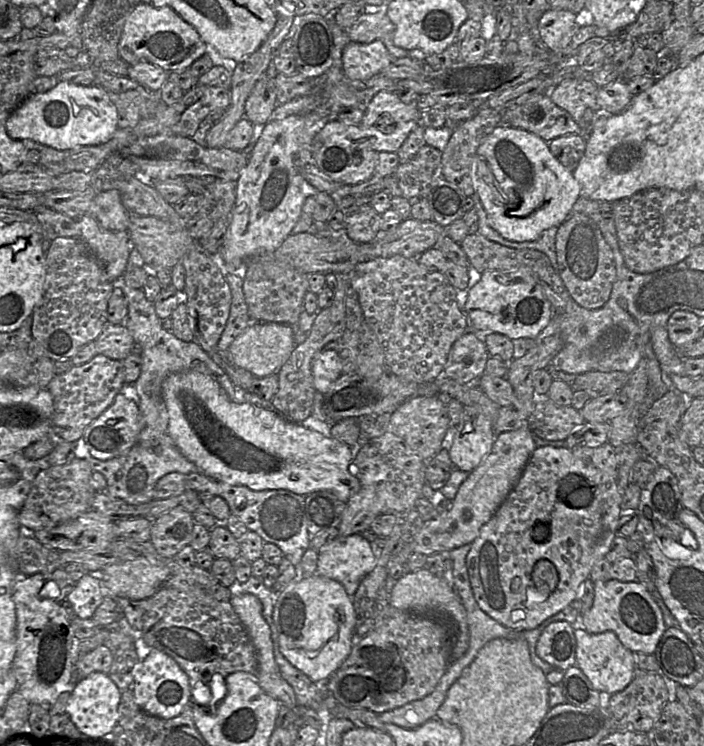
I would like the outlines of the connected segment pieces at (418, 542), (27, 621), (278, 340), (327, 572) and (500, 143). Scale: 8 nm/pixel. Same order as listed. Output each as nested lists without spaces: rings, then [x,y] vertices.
[[[527,426],[498,434],[491,452],[461,484],[452,501],[452,508],[440,512],[426,522],[414,536],[412,552],[428,557],[431,554],[451,551],[462,545],[471,544],[479,535],[481,527],[492,518],[514,488],[536,448],[533,433]]]
[[[36,573],[35,575],[17,574],[17,581],[14,583],[12,587],[12,598],[16,608],[16,633],[15,633],[16,653],[12,662],[12,672],[17,681],[16,690],[20,691],[23,697],[30,704],[40,704],[46,707],[50,707],[51,705],[53,705],[61,693],[71,692],[75,682],[79,679],[78,677],[76,677],[75,665],[77,660],[79,659],[79,644],[81,641],[74,636],[73,630],[70,624],[70,619],[68,618],[68,615],[65,609],[63,608],[63,606],[61,605],[61,603],[57,602],[56,600],[52,598],[41,597],[41,591],[49,581],[55,582],[55,580],[52,580],[52,579],[50,580],[45,579],[44,575],[41,573]]]
[[[258,322],[246,328],[230,345],[229,359],[256,377],[278,374],[296,348],[291,325],[274,322]]]
[[[359,534],[338,536],[319,549],[316,574],[338,581],[352,598],[361,580],[374,570],[376,565],[377,558],[372,551],[369,541]]]
[[[497,125],[486,131],[491,133],[477,149],[472,168],[472,184],[484,207],[488,224],[503,238],[515,242],[533,241],[545,230],[558,228],[569,217],[573,205],[580,197],[580,187],[573,172],[552,155],[548,142],[531,133],[529,129]]]

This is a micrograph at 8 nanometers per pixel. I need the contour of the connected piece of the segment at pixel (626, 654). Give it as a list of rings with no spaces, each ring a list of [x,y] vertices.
[[[583,628],[574,630],[576,639],[576,666],[586,675],[593,688],[602,694],[612,695],[624,690],[632,681],[635,653],[623,646],[612,631],[591,634]]]

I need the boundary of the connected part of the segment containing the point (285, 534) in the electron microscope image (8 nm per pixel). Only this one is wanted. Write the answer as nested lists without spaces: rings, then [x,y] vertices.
[[[211,479],[211,485],[209,485],[209,491],[200,492],[199,494],[205,495],[205,496],[220,496],[223,499],[225,499],[229,505],[231,514],[236,516],[241,522],[243,522],[248,530],[256,532],[262,538],[264,542],[273,543],[277,545],[283,552],[283,556],[286,557],[293,565],[295,565],[298,568],[298,573],[299,573],[299,563],[301,562],[301,559],[305,551],[308,548],[310,548],[310,541],[311,541],[310,534],[307,530],[307,518],[305,514],[305,495],[299,495],[290,490],[285,490],[285,489],[270,489],[270,490],[254,491],[248,488],[247,486],[229,485],[217,479]]]

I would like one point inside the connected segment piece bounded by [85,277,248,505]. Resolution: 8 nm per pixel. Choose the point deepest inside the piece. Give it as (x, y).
(131, 477)

